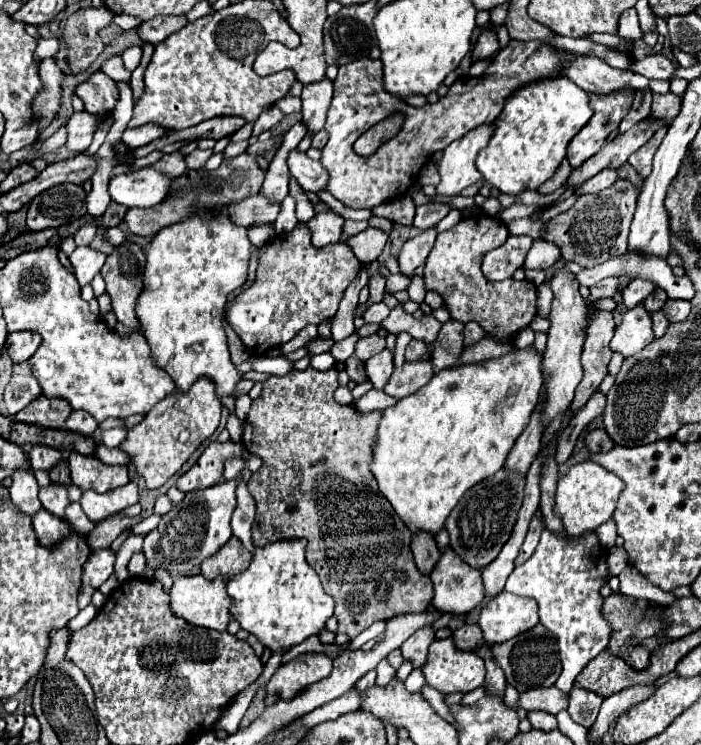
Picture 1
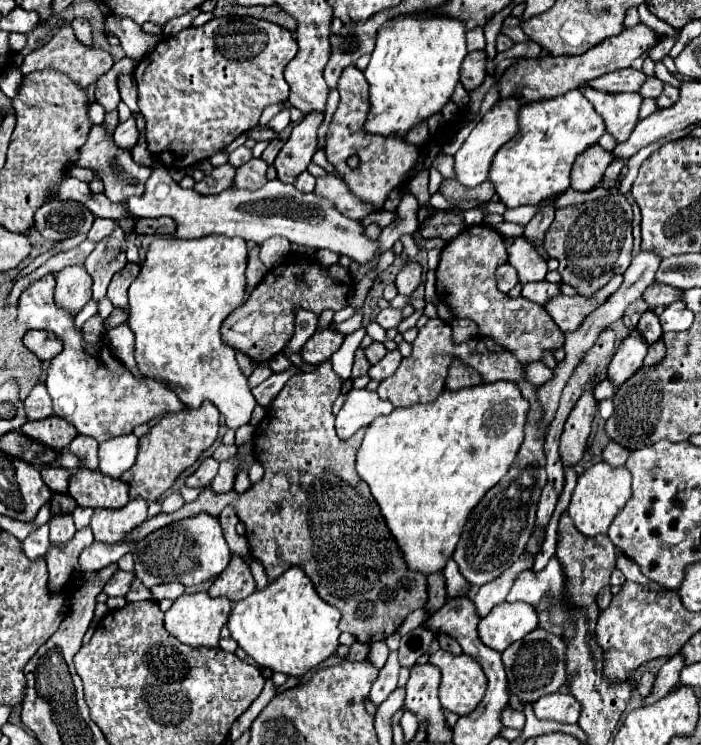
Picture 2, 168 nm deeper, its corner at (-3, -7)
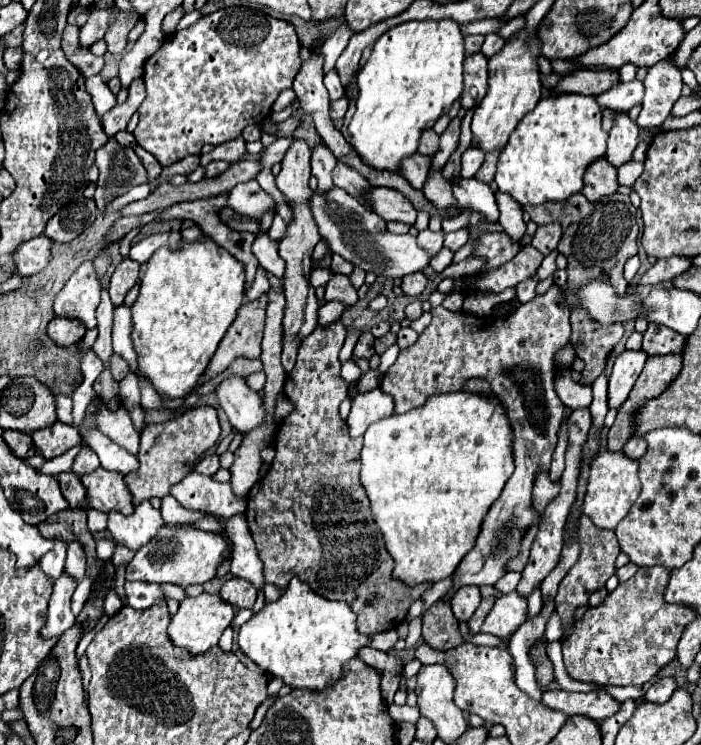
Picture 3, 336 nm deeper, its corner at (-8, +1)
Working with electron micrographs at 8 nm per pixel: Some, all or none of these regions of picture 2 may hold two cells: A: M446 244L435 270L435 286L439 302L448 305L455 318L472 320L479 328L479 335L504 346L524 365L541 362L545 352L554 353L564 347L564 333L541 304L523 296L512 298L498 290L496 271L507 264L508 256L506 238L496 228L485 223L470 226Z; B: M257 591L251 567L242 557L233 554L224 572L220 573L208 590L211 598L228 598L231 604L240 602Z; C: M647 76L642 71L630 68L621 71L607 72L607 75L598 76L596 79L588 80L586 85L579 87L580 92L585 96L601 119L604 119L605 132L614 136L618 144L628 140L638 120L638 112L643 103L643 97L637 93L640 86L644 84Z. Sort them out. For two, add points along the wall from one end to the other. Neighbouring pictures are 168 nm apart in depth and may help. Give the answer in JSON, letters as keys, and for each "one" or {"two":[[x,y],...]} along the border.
{"A":"one","B":"one","C":{"two":[[586,85],[597,91],[607,93],[636,92]]}}

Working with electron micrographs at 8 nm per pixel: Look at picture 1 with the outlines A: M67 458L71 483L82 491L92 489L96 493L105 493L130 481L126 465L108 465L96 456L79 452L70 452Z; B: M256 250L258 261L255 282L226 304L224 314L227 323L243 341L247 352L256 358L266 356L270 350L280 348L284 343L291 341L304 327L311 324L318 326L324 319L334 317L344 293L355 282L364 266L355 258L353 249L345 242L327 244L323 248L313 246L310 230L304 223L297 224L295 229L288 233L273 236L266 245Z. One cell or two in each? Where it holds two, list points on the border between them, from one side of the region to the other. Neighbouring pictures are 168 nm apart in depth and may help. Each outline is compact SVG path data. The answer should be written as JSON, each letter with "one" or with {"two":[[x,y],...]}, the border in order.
{"A":"one","B":"one"}

